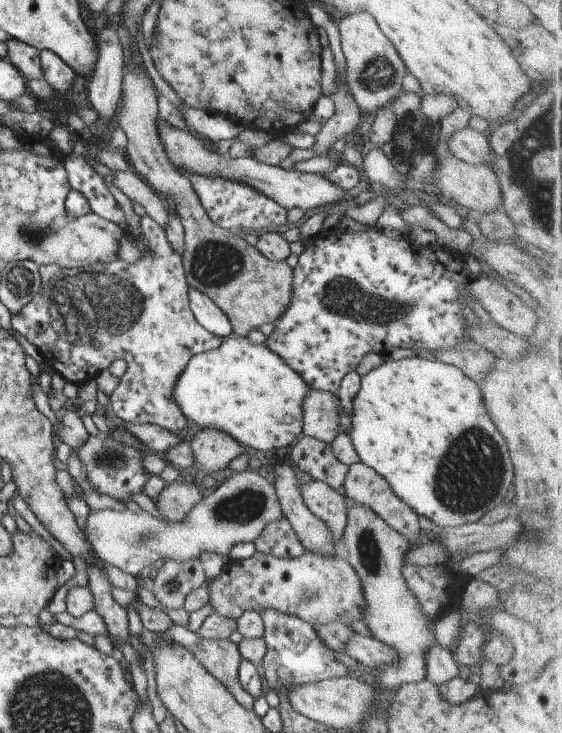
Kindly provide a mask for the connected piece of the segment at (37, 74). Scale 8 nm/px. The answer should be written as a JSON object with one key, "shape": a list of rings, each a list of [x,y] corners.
{"shape":[[[11,38],[6,41],[7,56],[5,57],[25,79],[43,79],[38,50],[24,42]]]}

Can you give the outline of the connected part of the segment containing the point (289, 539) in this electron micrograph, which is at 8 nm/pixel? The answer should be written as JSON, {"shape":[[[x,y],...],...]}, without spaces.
{"shape":[[[283,516],[265,525],[261,534],[252,542],[251,548],[274,557],[287,558],[300,557],[305,551],[295,531]]]}

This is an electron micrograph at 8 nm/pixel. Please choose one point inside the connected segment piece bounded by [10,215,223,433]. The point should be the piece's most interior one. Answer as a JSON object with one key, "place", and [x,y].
{"place":[81,320]}

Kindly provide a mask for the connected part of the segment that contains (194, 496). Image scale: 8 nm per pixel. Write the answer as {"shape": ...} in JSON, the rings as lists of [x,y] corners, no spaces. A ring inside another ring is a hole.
{"shape":[[[174,481],[162,490],[154,505],[167,520],[181,521],[202,498],[194,484]]]}

